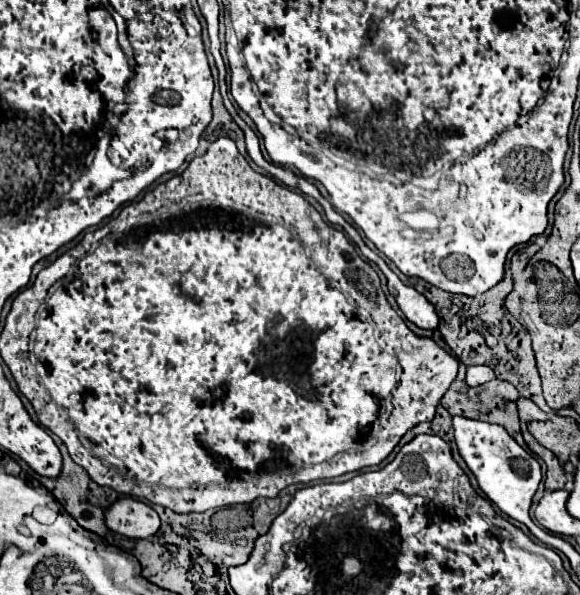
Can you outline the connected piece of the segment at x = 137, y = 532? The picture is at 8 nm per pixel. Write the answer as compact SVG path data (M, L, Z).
M122 498L106 510L106 524L126 538L150 538L158 532L160 518L148 504L136 498Z

